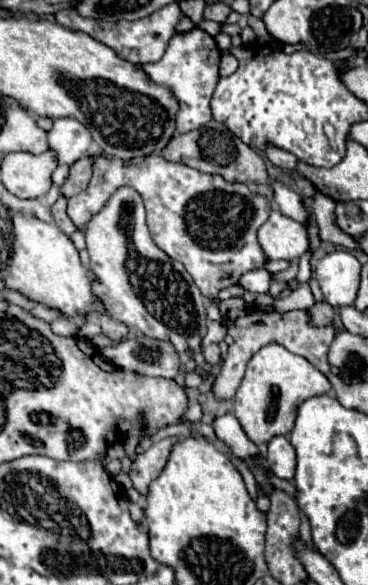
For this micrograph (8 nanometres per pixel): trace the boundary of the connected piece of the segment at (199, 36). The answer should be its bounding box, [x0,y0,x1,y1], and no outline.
[139,29,221,133]

